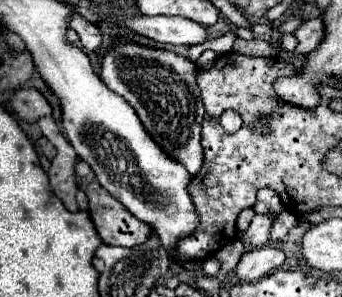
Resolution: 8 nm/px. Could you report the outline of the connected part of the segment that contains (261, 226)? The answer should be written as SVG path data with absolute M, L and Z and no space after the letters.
M256 214L242 236L242 242L250 242L254 248L262 248L270 238L270 228L274 224L274 214Z

